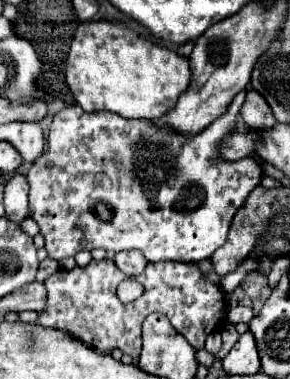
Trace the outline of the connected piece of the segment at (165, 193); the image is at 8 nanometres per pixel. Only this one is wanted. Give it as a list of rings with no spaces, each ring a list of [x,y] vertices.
[[[246,91],[238,93],[234,97],[234,101],[230,103],[230,107],[226,109],[226,113],[222,113],[220,117],[216,117],[206,129],[202,129],[200,133],[188,137],[188,135],[182,135],[178,131],[174,131],[172,127],[164,125],[164,127],[158,127],[154,125],[152,121],[148,119],[126,119],[126,117],[120,117],[116,113],[108,113],[108,111],[100,111],[100,113],[86,113],[80,105],[70,105],[70,107],[64,107],[62,111],[58,111],[52,119],[52,125],[50,125],[50,131],[48,131],[48,149],[42,153],[40,159],[34,161],[32,169],[28,171],[28,183],[30,183],[30,203],[28,203],[28,209],[30,209],[30,217],[38,223],[40,227],[40,233],[44,237],[44,247],[48,251],[48,257],[50,259],[56,259],[56,261],[62,261],[66,257],[74,257],[76,253],[80,251],[92,251],[92,249],[106,249],[110,253],[120,253],[120,251],[130,251],[130,249],[140,249],[144,253],[144,257],[148,261],[182,261],[182,263],[198,263],[202,259],[208,259],[212,257],[212,253],[224,245],[226,237],[228,237],[228,229],[230,229],[230,223],[236,215],[236,211],[244,205],[246,197],[250,195],[250,191],[260,185],[260,179],[262,179],[262,167],[256,159],[238,159],[238,161],[226,161],[222,159],[220,155],[220,147],[224,143],[226,137],[230,137],[236,129],[236,119],[240,115],[240,109],[242,109],[242,103],[244,103],[244,97],[246,97]]]

